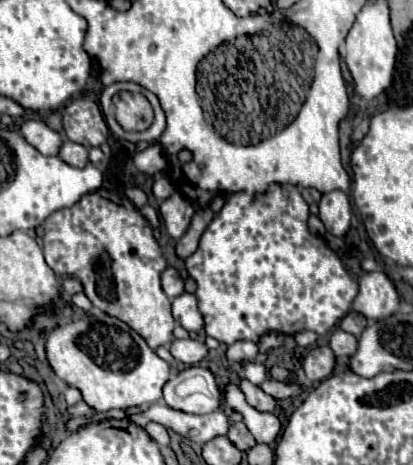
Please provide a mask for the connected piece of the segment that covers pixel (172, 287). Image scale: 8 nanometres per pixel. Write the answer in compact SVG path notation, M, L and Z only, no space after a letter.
M173 267L165 269L165 273L161 277L161 285L163 285L163 291L167 293L169 299L173 299L173 297L177 297L177 295L183 293L183 279L177 273L177 269L173 269Z

